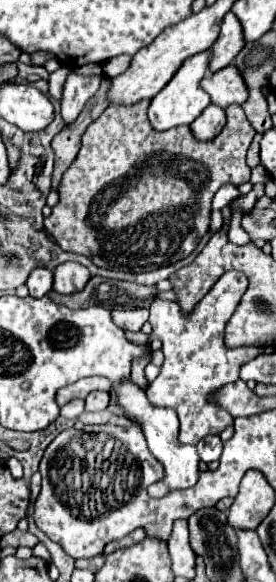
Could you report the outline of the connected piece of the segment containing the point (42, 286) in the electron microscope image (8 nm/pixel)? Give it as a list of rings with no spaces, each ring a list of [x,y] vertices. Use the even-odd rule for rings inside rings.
[[[48,268],[32,270],[26,286],[30,290],[30,296],[34,296],[34,298],[46,296],[52,290],[52,272]]]

